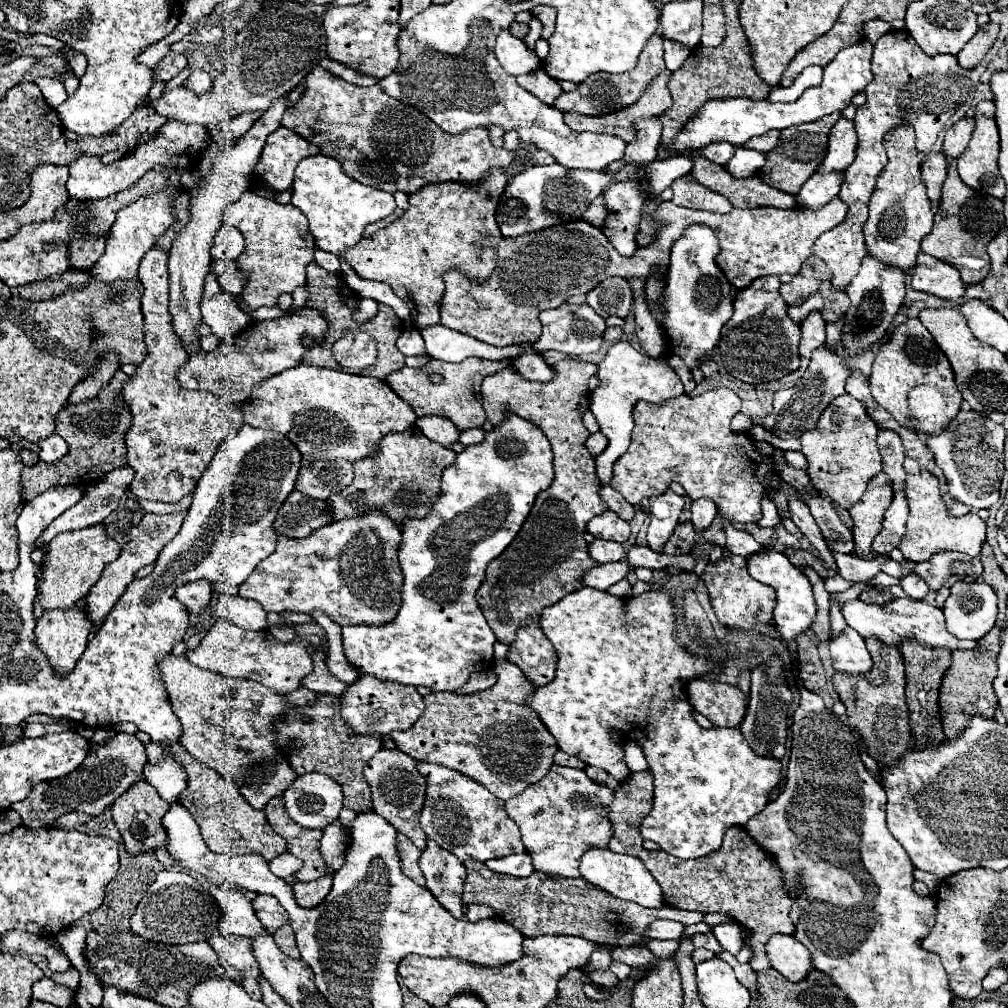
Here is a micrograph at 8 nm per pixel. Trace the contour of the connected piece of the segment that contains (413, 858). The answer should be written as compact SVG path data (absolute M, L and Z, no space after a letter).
M399 834L399 854L401 854L401 868L403 872L417 884L425 886L425 878L421 874L421 868L417 864L419 856L421 856L421 850L415 848L415 844L411 844L411 840L407 840L407 836Z

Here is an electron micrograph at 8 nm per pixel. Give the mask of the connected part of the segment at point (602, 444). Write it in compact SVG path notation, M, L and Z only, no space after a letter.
M595 432L595 434L591 434L589 438L587 438L587 450L591 452L591 456L595 458L595 456L599 456L605 448L607 448L607 438L601 434L601 432Z

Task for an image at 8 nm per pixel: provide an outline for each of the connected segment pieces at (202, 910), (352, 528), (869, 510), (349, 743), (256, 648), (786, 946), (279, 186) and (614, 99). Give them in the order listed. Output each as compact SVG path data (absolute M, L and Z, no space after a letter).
M163 870L157 874L155 882L149 886L143 900L137 904L137 910L131 918L131 930L145 940L165 942L165 944L187 944L207 940L213 932L219 930L221 908L209 892L187 872Z
M367 512L355 520L343 520L337 524L329 524L327 528L319 528L311 536L303 540L289 540L281 536L277 540L277 550L261 560L261 564L253 570L253 574L239 586L239 596L257 600L265 612L305 612L311 614L315 610L327 614L339 626L349 624L387 624L395 618L401 604L401 588L403 574L397 562L399 554L401 530L393 520L383 516L383 512Z
M881 472L879 476L875 476L875 480L871 480L863 498L849 508L855 542L853 556L863 558L871 552L871 542L879 534L879 528L883 526L883 514L889 508L891 500L893 500L891 484L887 476Z
M331 694L317 696L317 702L313 706L307 706L301 710L301 714L309 716L309 722L299 718L297 714L283 716L275 724L277 728L277 744L285 752L289 764L297 774L309 774L309 772L321 772L331 776L335 782L341 784L345 794L345 806L351 808L357 814L373 812L371 808L371 786L367 784L363 776L363 768L371 760L371 756L381 750L381 738L379 736L357 736L353 730L343 722L339 714L339 700Z
M217 620L201 644L189 652L189 660L199 668L219 672L231 678L249 678L265 684L275 692L291 692L299 688L301 678L313 670L313 660L307 652L309 642L303 638L295 638L293 642L279 642L269 630L243 630L229 620Z
M771 936L765 944L765 952L771 968L791 982L803 980L813 968L809 950L795 936Z
M280 126L271 136L267 136L261 158L255 164L255 176L277 196L279 192L291 188L293 170L311 154L319 154L315 144Z
M653 34L647 42L647 46L643 48L641 56L639 56L639 64L637 68L633 68L631 72L625 72L625 74L609 74L609 72L597 72L597 74L591 74L585 82L581 82L577 86L577 90L573 92L563 92L557 102L555 102L555 108L559 108L561 112L577 112L577 114L583 114L583 116L605 116L605 114L611 114L611 112L617 112L621 108L627 108L631 104L635 104L647 84L651 84L651 80L665 70L665 62L663 62L663 42L661 42L661 36Z

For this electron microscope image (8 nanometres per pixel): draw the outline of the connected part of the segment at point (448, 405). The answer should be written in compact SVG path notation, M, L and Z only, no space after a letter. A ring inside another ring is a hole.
M431 358L419 372L415 372L415 368L403 368L397 372L391 372L387 376L387 384L405 400L413 406L417 416L427 416L427 414L437 414L437 416L445 416L449 420L453 420L453 424L463 432L469 428L481 428L483 422L487 420L485 410L483 410L483 400L481 400L481 382L507 368L507 360L483 360L483 358L467 358L463 362L451 364L451 362L443 362L443 360L435 360ZM429 374L441 374L443 382L441 384L433 384L429 382Z

